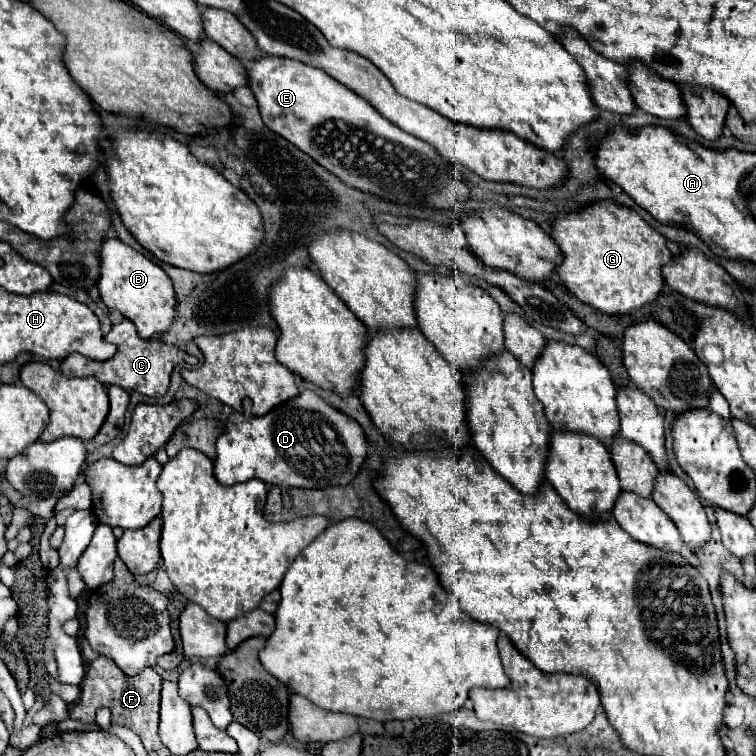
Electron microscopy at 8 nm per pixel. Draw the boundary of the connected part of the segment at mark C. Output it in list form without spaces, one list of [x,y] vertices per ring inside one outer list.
[[[124,319],[112,327],[112,331],[105,336],[107,342],[118,345],[118,353],[102,363],[102,383],[104,385],[118,385],[126,391],[138,391],[148,397],[162,397],[170,385],[172,369],[184,359],[184,351],[176,349],[174,345],[156,341],[156,339],[140,339],[132,321]]]

